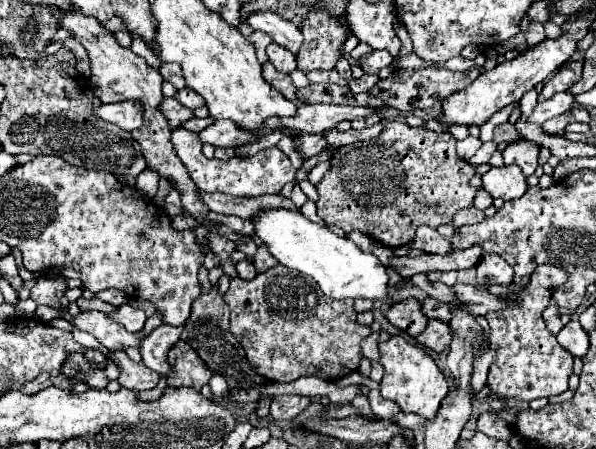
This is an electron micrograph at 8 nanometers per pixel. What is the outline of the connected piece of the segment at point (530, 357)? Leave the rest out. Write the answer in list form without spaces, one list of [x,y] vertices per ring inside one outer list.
[[[540,264],[528,286],[522,292],[508,296],[508,304],[500,312],[488,312],[490,324],[490,348],[496,352],[496,360],[488,372],[488,388],[498,398],[516,398],[530,402],[534,398],[548,398],[568,390],[568,378],[572,374],[572,354],[562,348],[556,336],[546,328],[542,312],[552,304],[552,288],[566,282],[568,272],[556,264]]]

